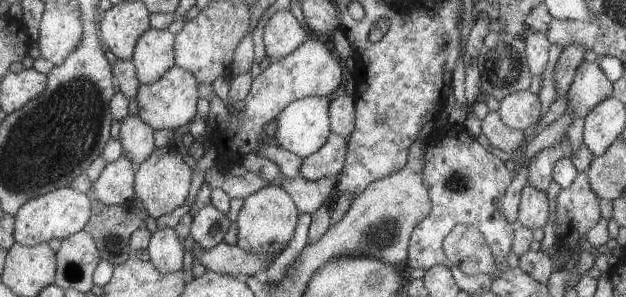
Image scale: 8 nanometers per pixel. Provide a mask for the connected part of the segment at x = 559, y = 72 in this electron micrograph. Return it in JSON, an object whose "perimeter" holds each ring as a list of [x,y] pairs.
{"perimeter":[[[572,44],[566,46],[557,62],[555,62],[555,86],[557,86],[557,96],[568,94],[569,88],[572,88],[573,80],[576,78],[577,68],[585,60],[586,48],[582,44]]]}

